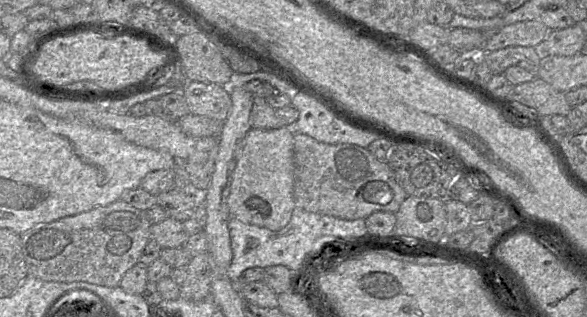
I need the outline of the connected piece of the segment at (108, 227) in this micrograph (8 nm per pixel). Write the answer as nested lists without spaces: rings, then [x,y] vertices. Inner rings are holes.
[[[122,200],[53,222],[37,224],[19,234],[28,274],[44,281],[81,281],[105,287],[120,286],[125,273],[139,263],[150,240],[151,225],[145,210]]]

